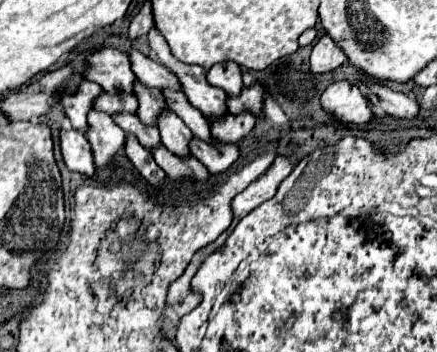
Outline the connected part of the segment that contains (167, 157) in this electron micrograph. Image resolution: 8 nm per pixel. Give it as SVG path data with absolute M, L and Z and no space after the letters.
M157 145L157 149L151 149L151 153L153 153L153 159L157 161L157 165L171 179L179 179L179 177L207 179L205 165L201 165L201 161L197 161L193 155L177 157L175 153L169 153L169 149L165 149L163 145Z

